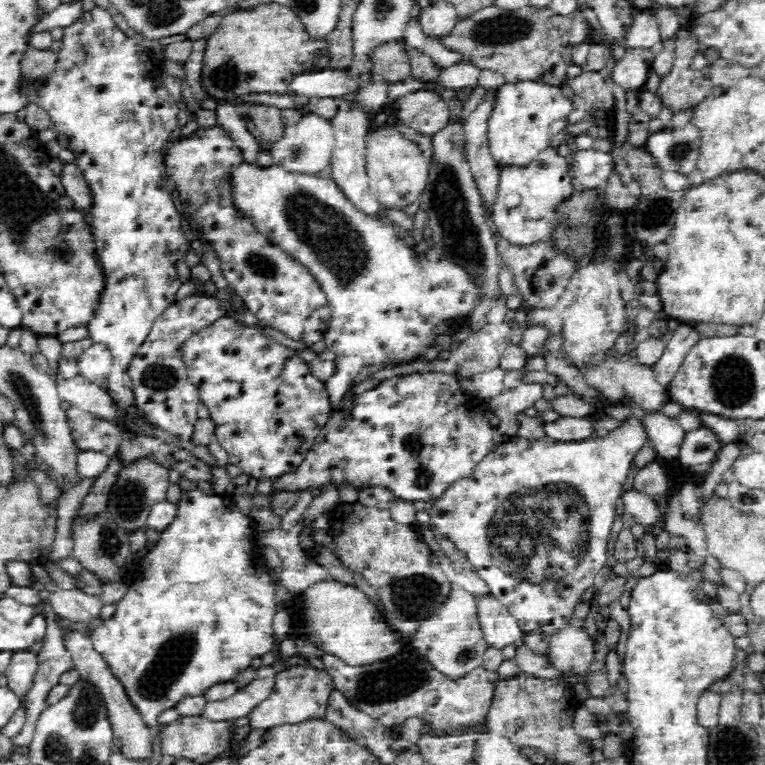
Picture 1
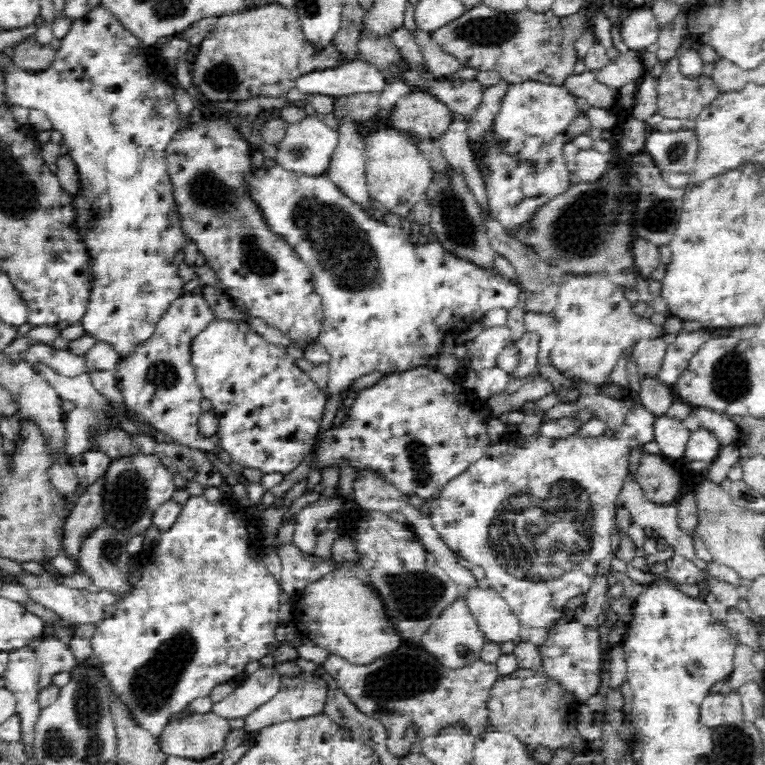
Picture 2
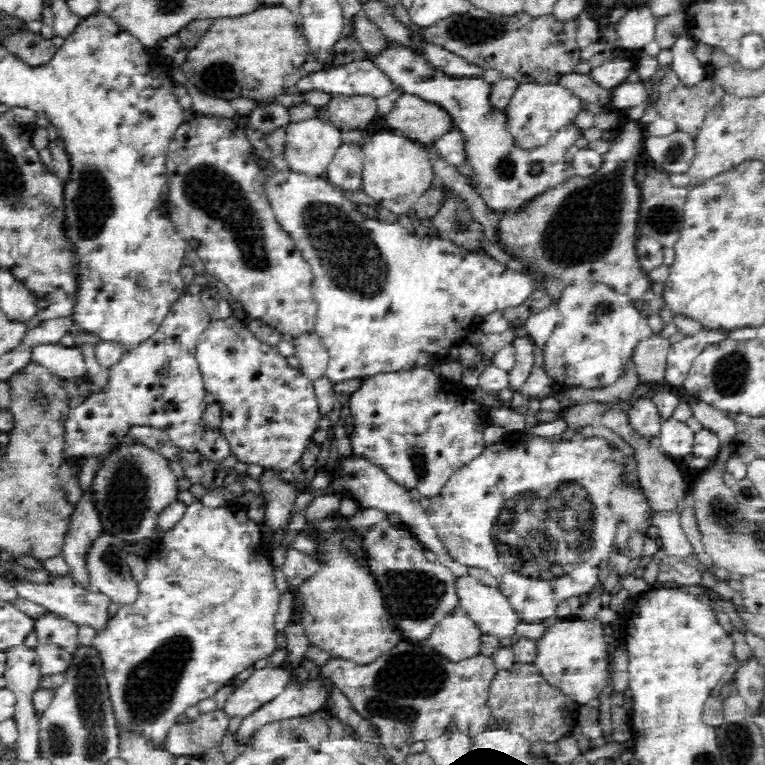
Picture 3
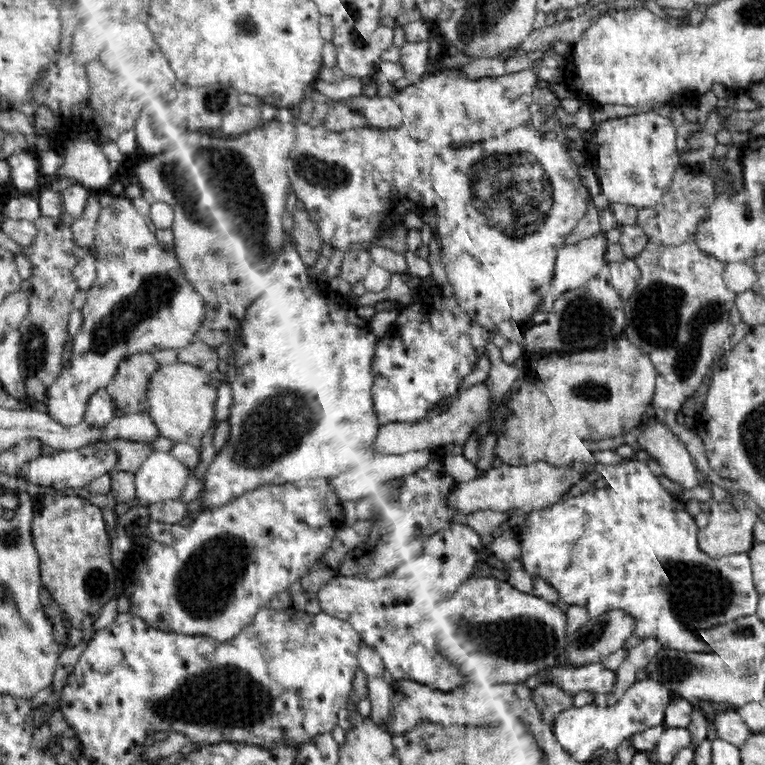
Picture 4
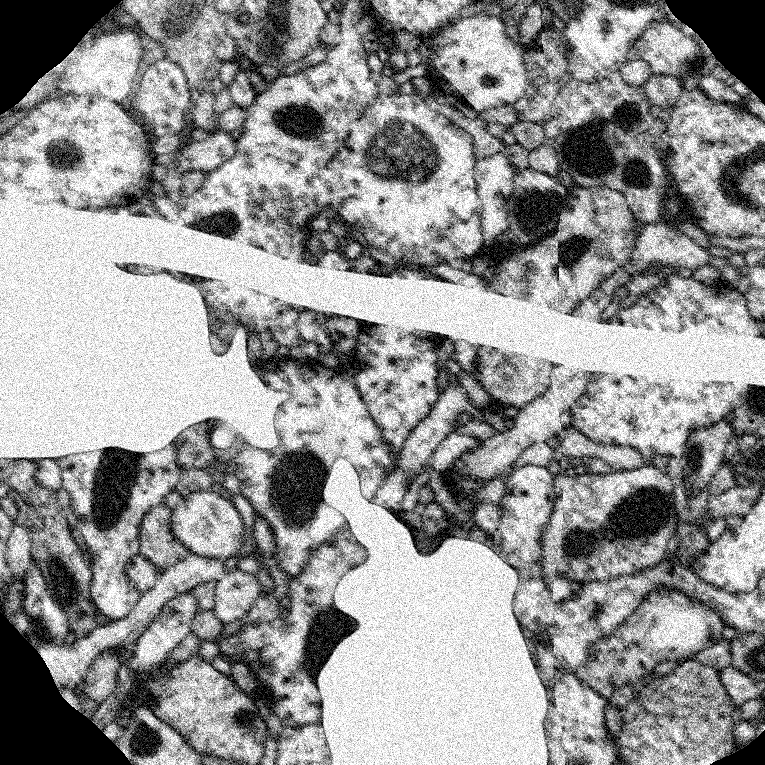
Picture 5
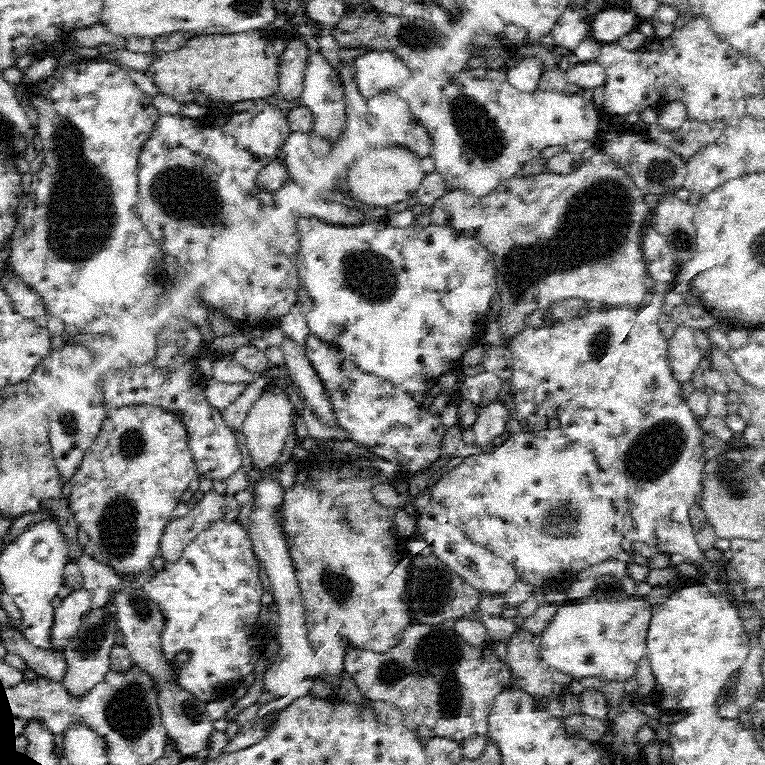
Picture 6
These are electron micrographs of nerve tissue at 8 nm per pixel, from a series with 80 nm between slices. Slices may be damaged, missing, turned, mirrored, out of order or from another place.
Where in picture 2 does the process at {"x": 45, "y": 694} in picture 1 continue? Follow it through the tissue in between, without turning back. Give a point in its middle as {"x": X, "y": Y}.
{"x": 55, "y": 657}

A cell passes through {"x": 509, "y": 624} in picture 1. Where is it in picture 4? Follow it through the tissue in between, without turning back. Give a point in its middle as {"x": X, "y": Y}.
{"x": 576, "y": 263}

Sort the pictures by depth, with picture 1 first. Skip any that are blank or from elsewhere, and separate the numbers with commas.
1, 2, 3, 4, 5, 6

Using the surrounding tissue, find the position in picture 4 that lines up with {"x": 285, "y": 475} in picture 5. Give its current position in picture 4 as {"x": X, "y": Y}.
{"x": 274, "y": 404}

